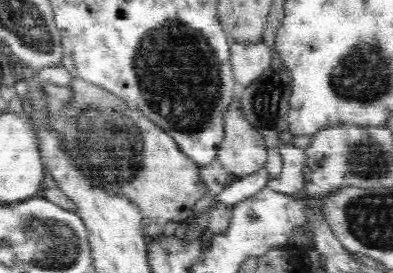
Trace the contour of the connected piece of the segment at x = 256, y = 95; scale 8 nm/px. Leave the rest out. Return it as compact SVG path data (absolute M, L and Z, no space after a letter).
M274 48L272 65L262 73L260 78L245 88L239 88L240 100L237 107L245 115L245 119L264 137L267 148L279 147L280 132L289 130L288 113L291 98L291 76L288 68L282 65L278 51Z

